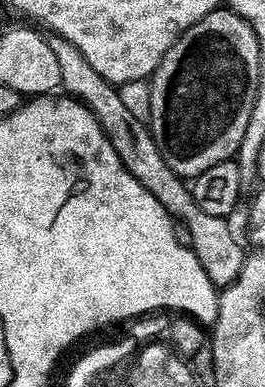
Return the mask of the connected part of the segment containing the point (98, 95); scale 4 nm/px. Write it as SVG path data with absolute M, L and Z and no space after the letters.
M56 34L47 39L47 44L57 56L57 65L61 65L62 90L92 111L105 137L109 137L113 149L117 149L121 165L125 165L125 169L129 169L129 173L133 173L133 177L137 177L137 181L141 181L141 185L145 185L145 189L149 189L149 193L153 193L153 197L161 201L161 205L171 214L172 219L182 226L183 223L187 226L186 238L189 240L189 246L194 251L197 261L201 261L201 269L205 269L216 288L228 287L241 271L245 258L245 250L243 251L242 245L239 244L238 237L231 232L228 220L222 215L205 213L205 209L198 207L183 176L169 169L169 161L165 161L165 157L159 152L150 126L144 120L133 117L133 113L129 113L128 107L121 102L116 84L106 83L101 73L97 73L97 69L93 69L93 65L85 61L85 53L81 53L77 45Z

